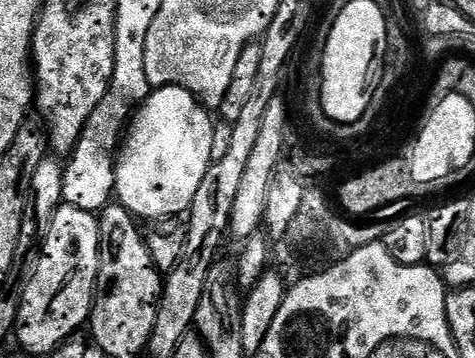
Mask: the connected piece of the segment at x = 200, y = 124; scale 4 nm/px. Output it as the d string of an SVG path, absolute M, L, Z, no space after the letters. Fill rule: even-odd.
M167 85L163 89L155 89L151 96L139 106L133 120L130 122L129 128L126 130L125 140L118 150L115 163L115 197L118 204L124 205L132 217L136 219L142 219L142 217L148 217L148 219L156 217L179 217L190 210L193 203L193 194L197 191L197 187L201 187L201 179L205 179L205 171L211 166L212 162L209 150L213 147L213 131L215 130L216 122L214 120L211 121L210 116L212 117L212 114L204 106L199 104L199 100L195 98L195 94L190 93L188 89L181 88L179 85Z

